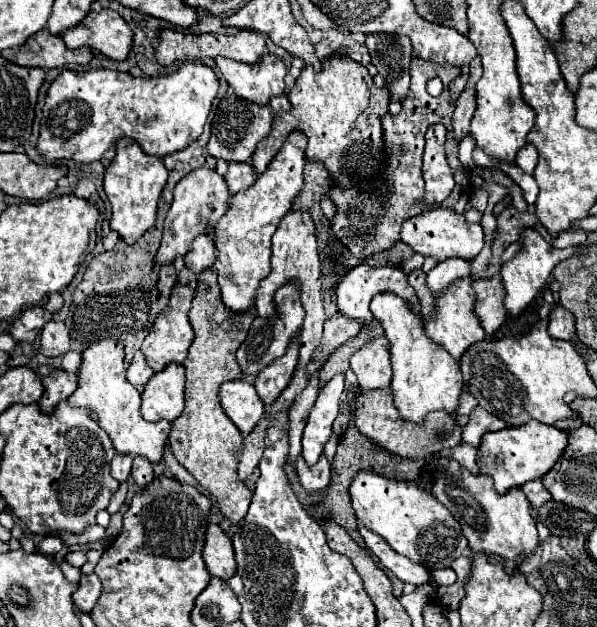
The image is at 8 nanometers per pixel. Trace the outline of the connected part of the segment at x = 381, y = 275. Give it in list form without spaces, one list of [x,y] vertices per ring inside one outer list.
[[[359,264],[359,266],[355,266],[355,268],[339,282],[339,286],[337,286],[337,290],[335,290],[337,310],[339,310],[345,318],[349,318],[349,320],[359,320],[359,322],[363,322],[363,324],[371,324],[371,322],[375,320],[375,316],[373,316],[371,310],[369,310],[369,302],[373,300],[373,296],[383,294],[383,292],[393,292],[393,294],[397,294],[399,298],[403,298],[403,300],[411,306],[411,310],[413,310],[419,318],[423,318],[423,316],[421,316],[421,302],[419,302],[419,298],[417,298],[415,288],[407,282],[407,276],[405,276],[403,270],[393,268],[393,266],[383,266],[383,268],[375,268],[375,266],[369,266],[369,264]]]

